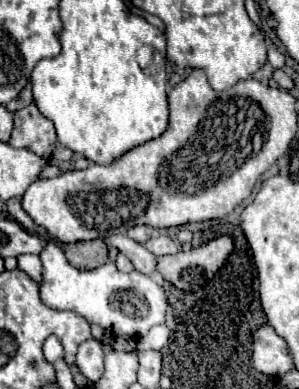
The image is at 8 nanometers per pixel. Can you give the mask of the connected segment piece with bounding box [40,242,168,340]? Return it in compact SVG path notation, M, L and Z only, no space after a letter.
M54 242L46 244L40 260L44 266L40 298L48 308L78 312L90 324L100 324L112 334L132 336L134 340L146 336L152 326L164 324L168 300L164 290L148 276L140 272L124 274L112 262L106 262L96 270L78 270L68 264L64 252Z

